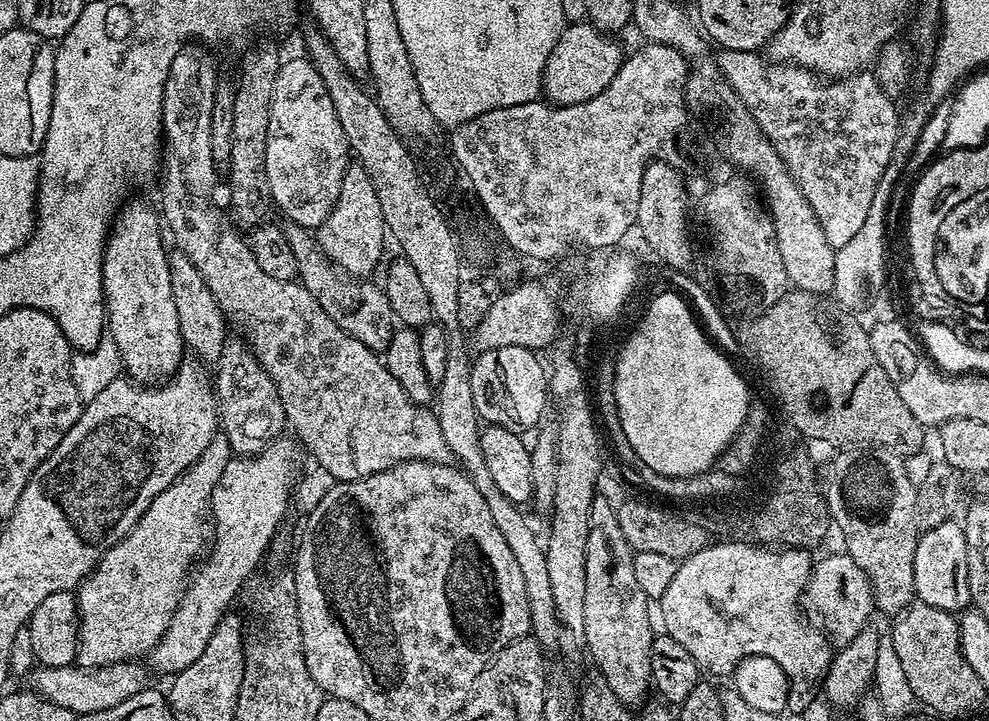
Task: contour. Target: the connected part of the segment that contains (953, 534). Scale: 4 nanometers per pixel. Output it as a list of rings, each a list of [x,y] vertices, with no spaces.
[[[948,519],[940,526],[925,531],[917,539],[914,550],[914,590],[915,599],[919,603],[938,606],[938,610],[946,610],[953,614],[963,613],[971,605],[963,523]]]

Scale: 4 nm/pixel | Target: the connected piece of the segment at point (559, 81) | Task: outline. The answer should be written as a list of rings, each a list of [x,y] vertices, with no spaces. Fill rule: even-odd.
[[[568,24],[558,38],[558,46],[550,50],[550,58],[544,67],[543,99],[550,104],[574,106],[578,102],[598,98],[598,94],[614,82],[614,74],[618,74],[626,59],[626,52],[612,40],[615,39],[611,35],[600,32],[593,24]]]

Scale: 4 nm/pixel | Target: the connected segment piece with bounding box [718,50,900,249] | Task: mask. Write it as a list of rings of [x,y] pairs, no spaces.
[[[724,50],[719,54],[720,75],[728,81],[731,91],[740,96],[750,114],[754,114],[762,134],[770,138],[782,162],[786,162],[806,202],[810,202],[810,210],[814,210],[826,242],[834,249],[845,246],[853,238],[861,221],[865,221],[874,190],[877,189],[882,172],[887,169],[890,156],[896,149],[896,140],[900,137],[897,101],[884,93],[882,86],[878,86],[875,75],[868,70],[829,82],[809,69],[798,67],[797,64],[773,62],[759,51]]]

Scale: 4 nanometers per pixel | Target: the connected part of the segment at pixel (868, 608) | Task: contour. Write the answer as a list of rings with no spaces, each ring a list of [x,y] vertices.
[[[842,557],[825,560],[824,564],[813,568],[813,573],[808,576],[808,586],[802,600],[806,608],[808,603],[809,610],[816,612],[823,631],[840,646],[850,643],[858,633],[867,629],[870,624],[868,619],[874,616],[872,587],[868,576],[860,569],[858,562],[851,560],[844,563]]]

